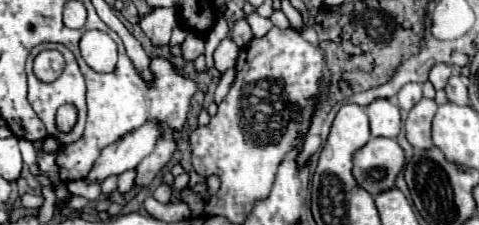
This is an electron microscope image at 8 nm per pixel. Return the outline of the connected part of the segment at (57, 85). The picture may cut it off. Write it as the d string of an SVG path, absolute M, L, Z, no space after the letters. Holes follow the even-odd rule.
M41 43L41 45L37 45L37 47L29 53L29 57L27 57L27 77L29 77L29 95L27 95L27 99L29 99L29 103L31 103L31 107L33 107L33 111L39 115L39 119L41 119L41 121L45 123L45 127L49 129L49 135L55 137L59 143L77 141L77 137L81 137L81 133L83 133L83 129L85 129L87 105L85 105L85 79L83 79L79 67L77 67L77 61L75 61L73 53L71 53L67 47L57 45L57 43L45 43L45 45ZM43 47L45 47L45 49L57 49L57 51L67 59L65 71L63 71L61 77L59 77L57 81L53 81L53 83L43 83L43 81L39 81L39 79L33 75L33 57L37 57L37 55L43 51ZM61 105L75 105L75 109L77 109L77 123L75 123L73 131L69 131L69 133L59 131L57 125L55 125L55 113L57 113L57 109L59 109Z

